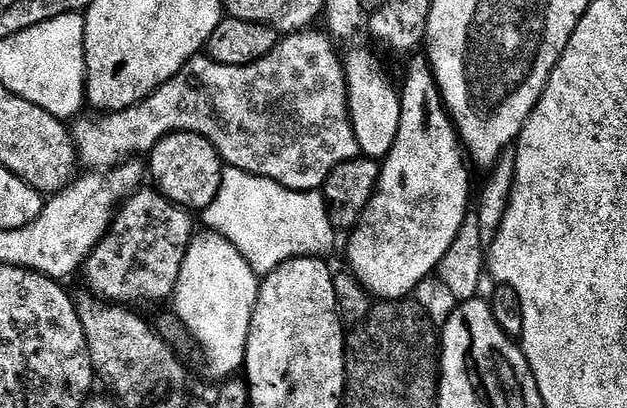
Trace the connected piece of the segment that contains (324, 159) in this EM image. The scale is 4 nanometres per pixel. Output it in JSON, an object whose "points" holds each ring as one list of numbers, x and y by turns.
{"points":[[315,32,286,34,269,55,252,65,233,67,229,63,210,61,207,55,193,57,175,78,160,85,141,104,116,113,80,116,74,122,75,127,73,125,78,160,82,164,84,161,88,170,102,171,136,155,150,154,153,146,169,133,196,133,209,139,232,169,273,179,287,189,322,190,327,176,346,161,356,160,360,149,347,108,343,57,326,32]]}

